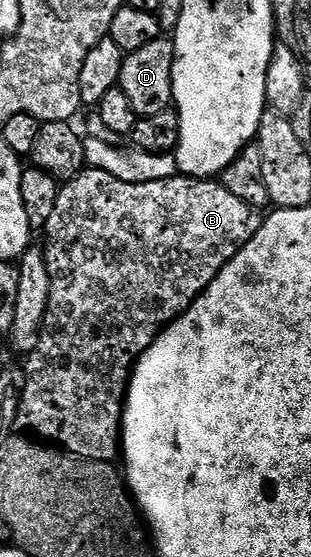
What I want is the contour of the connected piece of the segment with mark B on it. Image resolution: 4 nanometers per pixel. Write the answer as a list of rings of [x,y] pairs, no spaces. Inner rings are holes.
[[[85,168],[78,176],[67,179],[58,192],[58,204],[54,204],[54,213],[44,225],[42,234],[48,239],[42,242],[44,259],[50,274],[50,300],[46,308],[44,323],[40,329],[40,339],[27,355],[25,366],[22,366],[22,389],[16,430],[28,436],[35,436],[48,444],[55,444],[59,449],[67,450],[77,458],[88,462],[115,463],[116,453],[122,450],[122,423],[125,421],[124,407],[126,391],[132,376],[132,367],[136,361],[154,344],[164,327],[169,326],[175,318],[180,318],[198,300],[198,296],[222,272],[222,268],[240,251],[258,232],[262,221],[261,215],[250,205],[242,204],[238,196],[226,192],[219,181],[206,178],[189,178],[177,176],[163,178],[157,182],[123,182],[118,176],[110,176],[105,170]]]

